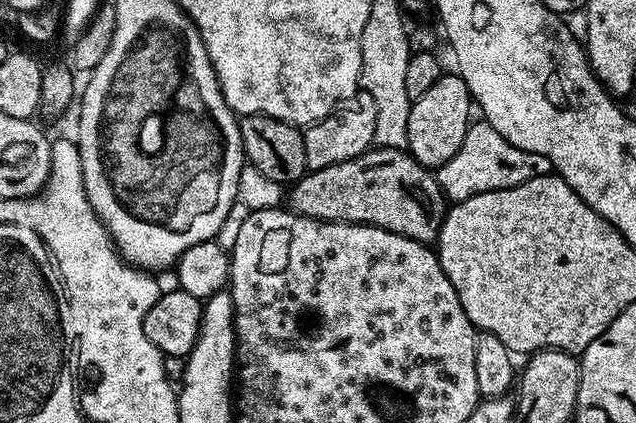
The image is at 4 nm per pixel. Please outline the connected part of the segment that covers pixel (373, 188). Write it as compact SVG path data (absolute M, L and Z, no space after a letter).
M375 146L353 160L329 164L329 168L308 170L289 190L290 209L307 218L322 222L354 222L360 226L380 226L394 234L404 234L414 242L431 244L438 239L448 201L439 186L439 179L428 167L422 166L407 150Z

